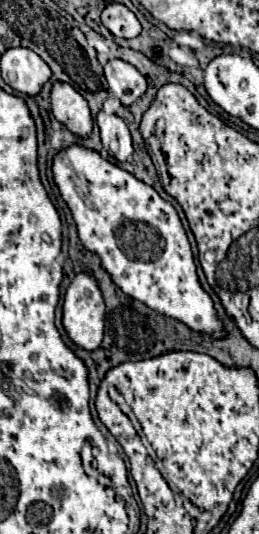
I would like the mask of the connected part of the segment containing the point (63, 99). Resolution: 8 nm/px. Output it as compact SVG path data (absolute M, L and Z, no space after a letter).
M54 82L50 90L50 104L56 120L60 120L70 132L80 136L88 136L92 132L92 116L88 102L72 84Z

